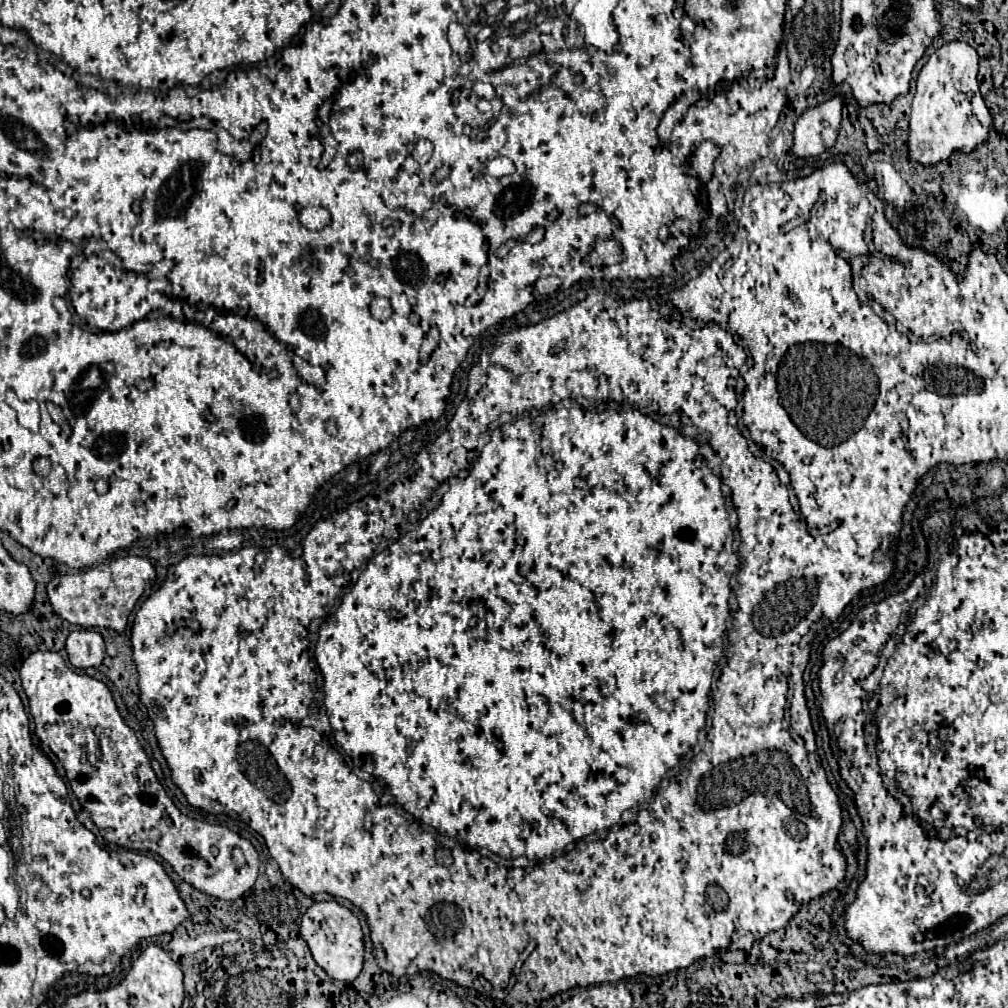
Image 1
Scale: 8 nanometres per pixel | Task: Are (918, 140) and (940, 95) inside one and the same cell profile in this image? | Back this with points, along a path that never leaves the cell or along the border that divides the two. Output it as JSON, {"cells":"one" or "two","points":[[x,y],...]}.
{"cells":"one","points":[[927,117]]}

